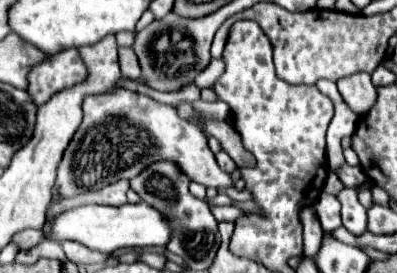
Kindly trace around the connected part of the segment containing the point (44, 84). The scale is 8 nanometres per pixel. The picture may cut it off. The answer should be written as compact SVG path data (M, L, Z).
M75 48L63 50L31 70L27 92L31 94L33 102L37 102L37 106L41 106L57 90L69 88L69 86L81 82L81 78L85 78L85 66L83 66L77 50Z

